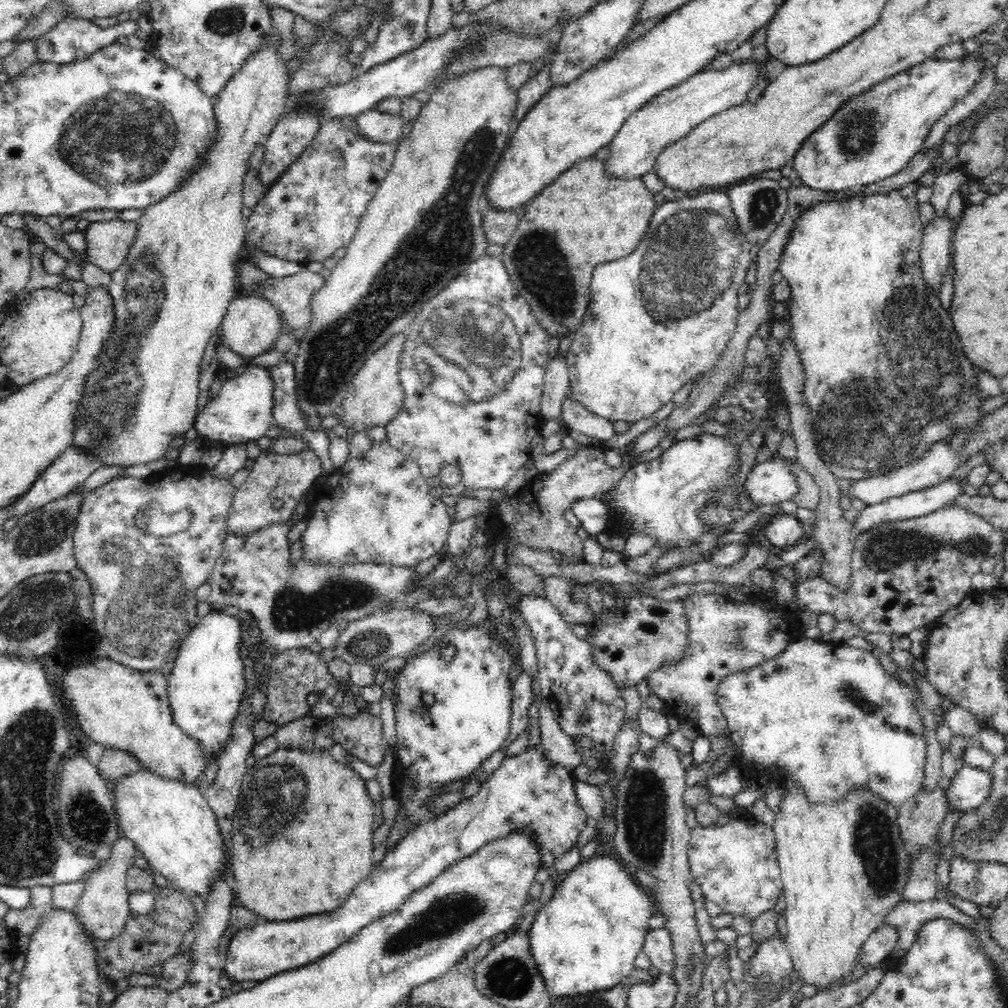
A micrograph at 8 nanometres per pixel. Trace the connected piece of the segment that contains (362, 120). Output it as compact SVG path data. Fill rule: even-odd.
M377 108L357 116L358 132L372 142L398 143L406 126L400 114L388 114Z

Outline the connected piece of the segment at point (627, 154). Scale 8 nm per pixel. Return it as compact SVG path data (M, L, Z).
M768 56L767 61L761 63L766 64L765 66L759 66L754 58L748 62L732 62L725 70L705 70L655 96L648 104L628 117L609 144L609 154L605 158L607 176L638 178L653 170L658 155L671 142L686 136L703 120L746 101L747 93L760 76L769 78L769 83L772 79L767 67L774 61L775 58Z

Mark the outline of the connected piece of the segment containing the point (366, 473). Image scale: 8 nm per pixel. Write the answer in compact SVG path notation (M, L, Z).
M386 440L382 442L374 441L372 448L370 448L369 452L366 452L365 456L349 459L342 467L334 468L324 488L313 488L312 493L309 494L309 501L307 502L308 513L306 516L308 518L308 528L302 532L302 538L300 538L305 545L302 562L313 564L313 566L328 566L328 564L332 564L340 567L346 566L346 564L392 564L393 566L414 568L431 556L444 554L452 520L446 511L448 506L440 499L436 500L434 496L430 496L430 490L431 487L421 474L421 468L412 458L393 448Z

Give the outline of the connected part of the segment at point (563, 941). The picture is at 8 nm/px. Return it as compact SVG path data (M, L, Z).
M605 851L602 856L593 855L568 871L564 880L556 886L550 903L536 914L527 934L532 957L550 998L588 994L621 984L635 970L636 958L643 951L650 930L650 918L655 912L649 891L644 893L640 883L632 879L630 868L611 851Z

